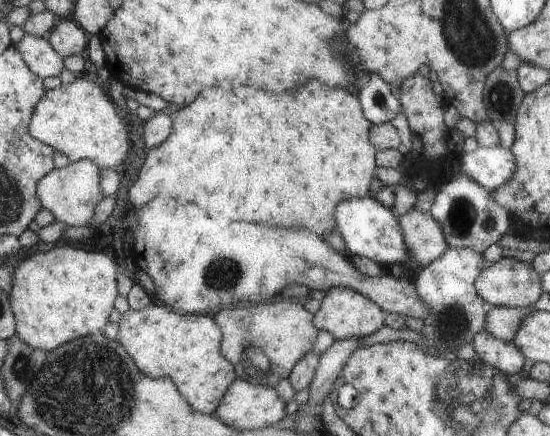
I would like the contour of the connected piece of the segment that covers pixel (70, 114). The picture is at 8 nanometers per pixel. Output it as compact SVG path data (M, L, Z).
M78 79L75 83L61 84L46 91L46 96L42 97L34 111L30 131L34 138L66 154L71 162L86 159L102 168L116 170L124 167L128 159L130 133L103 87L98 93L98 85L90 79Z

